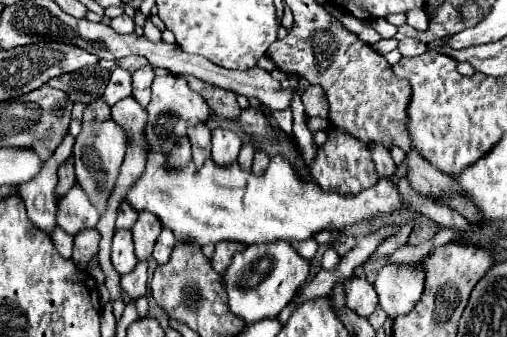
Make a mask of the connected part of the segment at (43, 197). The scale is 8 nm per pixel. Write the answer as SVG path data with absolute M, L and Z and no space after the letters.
M50 158L44 162L40 174L30 182L18 188L20 198L26 204L28 218L34 226L44 232L52 232L56 228L56 208L58 208L58 164L52 164Z

